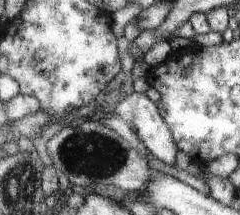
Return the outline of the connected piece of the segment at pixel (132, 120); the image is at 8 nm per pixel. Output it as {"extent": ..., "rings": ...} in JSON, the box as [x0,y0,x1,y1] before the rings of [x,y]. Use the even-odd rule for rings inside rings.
{"extent":[112,93,181,165],"rings":[[[133,93],[112,111],[136,131],[139,140],[160,162],[176,165],[176,155],[181,151],[170,127],[162,118],[157,103],[145,93]]]}

